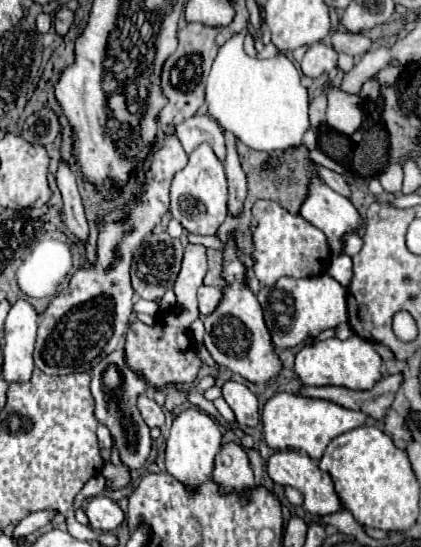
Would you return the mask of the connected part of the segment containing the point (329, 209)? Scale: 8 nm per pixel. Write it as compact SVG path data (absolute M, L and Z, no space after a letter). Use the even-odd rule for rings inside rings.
M312 176L308 182L308 196L300 206L300 214L328 236L334 256L342 254L342 236L356 232L362 222L352 202L336 194L318 176Z

